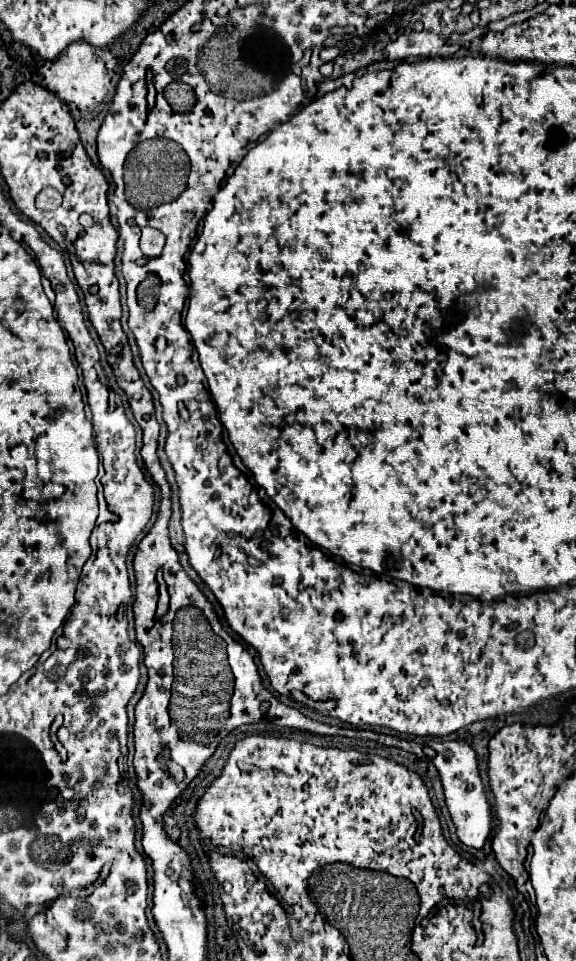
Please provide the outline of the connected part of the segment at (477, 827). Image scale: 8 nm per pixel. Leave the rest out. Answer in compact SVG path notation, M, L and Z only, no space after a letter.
M433 740L431 750L435 752L431 762L435 764L435 768L439 772L443 792L445 792L445 804L447 804L451 820L455 824L457 838L469 848L475 848L475 850L483 848L485 840L491 834L493 818L491 818L491 806L489 806L485 790L483 790L483 782L479 778L475 750L463 740L453 740L453 742Z

